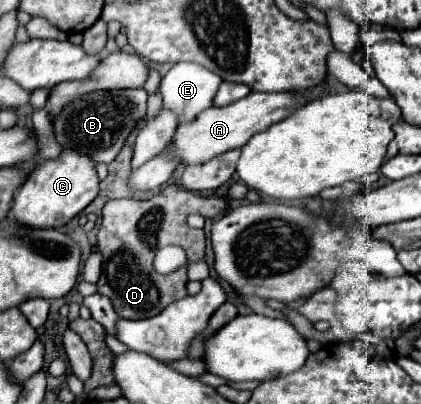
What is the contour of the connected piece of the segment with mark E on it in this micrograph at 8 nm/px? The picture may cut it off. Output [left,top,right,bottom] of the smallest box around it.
[161,63,221,121]

